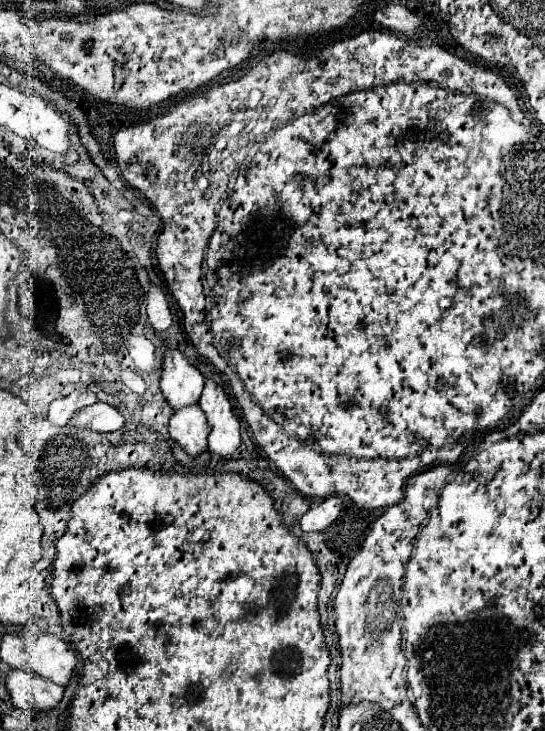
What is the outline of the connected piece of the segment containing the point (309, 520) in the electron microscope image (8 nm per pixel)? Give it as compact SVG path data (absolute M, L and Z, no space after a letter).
M330 496L322 500L320 504L314 504L300 520L300 526L304 532L316 532L328 528L340 514L342 510L342 500L340 496Z

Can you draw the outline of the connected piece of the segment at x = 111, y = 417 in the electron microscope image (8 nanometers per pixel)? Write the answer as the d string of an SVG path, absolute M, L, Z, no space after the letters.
M96 402L92 408L84 408L80 416L74 416L68 424L76 428L90 428L96 432L114 432L124 426L126 418L118 412L118 408L106 404L106 402Z

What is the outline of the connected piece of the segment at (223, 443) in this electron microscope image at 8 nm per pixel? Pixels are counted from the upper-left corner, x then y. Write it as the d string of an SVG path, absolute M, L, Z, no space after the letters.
M206 378L198 404L210 426L208 450L216 456L228 458L240 446L240 422L232 412L224 384L220 380Z

